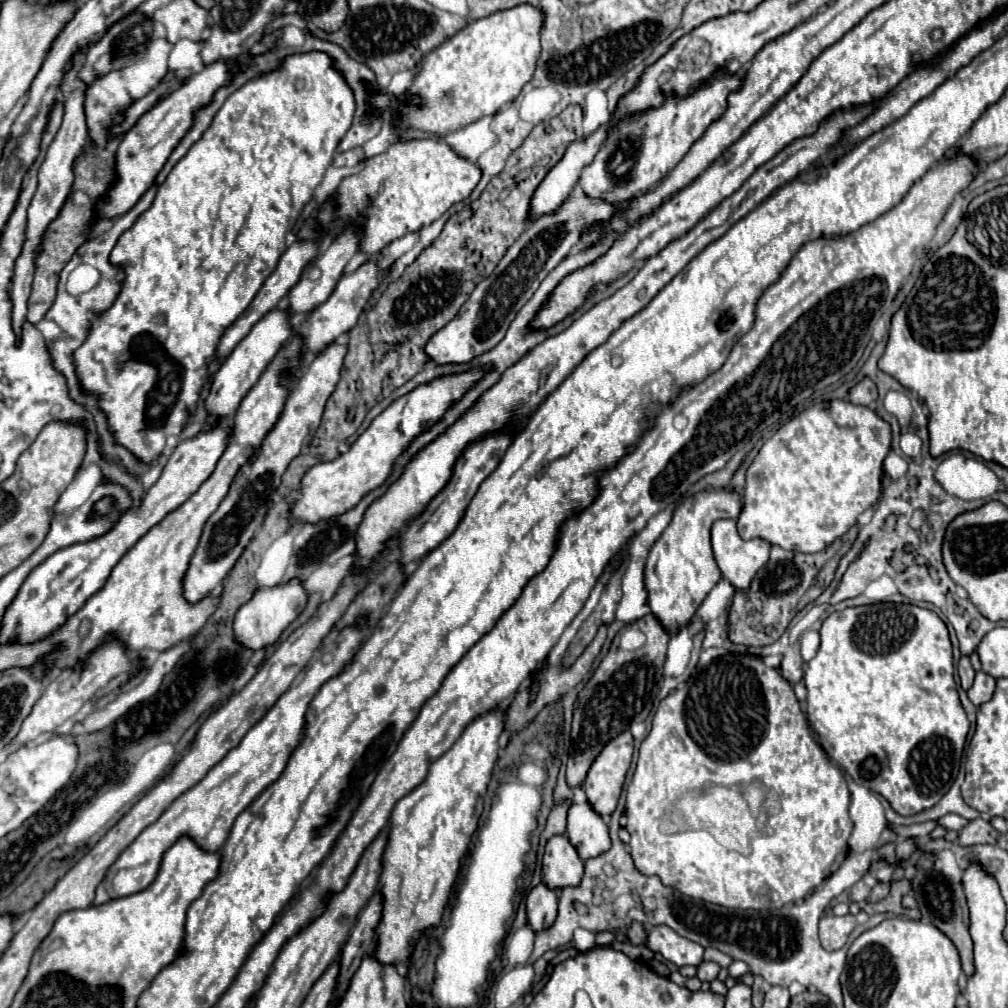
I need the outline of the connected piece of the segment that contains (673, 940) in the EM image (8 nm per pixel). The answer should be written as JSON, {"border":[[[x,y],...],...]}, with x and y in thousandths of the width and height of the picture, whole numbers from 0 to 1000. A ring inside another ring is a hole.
{"border":[[[651,918],[641,922],[641,939],[649,945],[655,945],[659,951],[667,953],[671,959],[688,957],[692,959],[698,953],[698,939],[692,936],[675,930],[663,918]]]}

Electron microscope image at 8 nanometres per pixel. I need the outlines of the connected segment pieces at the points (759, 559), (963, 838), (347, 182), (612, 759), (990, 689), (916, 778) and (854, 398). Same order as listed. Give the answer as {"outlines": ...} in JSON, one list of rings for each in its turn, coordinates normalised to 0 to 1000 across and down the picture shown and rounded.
{"outlines":[[[[714,515],[706,521],[706,545],[716,572],[734,586],[742,586],[764,551],[762,537],[734,535],[728,515]]],[[[966,813],[962,814],[952,826],[950,826],[950,838],[954,840],[962,840],[962,838],[970,838],[970,836],[988,836],[990,824],[978,814],[978,813]]],[[[421,136],[421,138],[407,138],[407,140],[395,140],[385,150],[363,158],[363,166],[353,176],[343,176],[335,186],[335,205],[329,207],[329,203],[323,199],[315,209],[315,219],[329,227],[335,221],[341,223],[341,215],[363,215],[361,227],[359,227],[359,249],[365,253],[377,251],[385,241],[389,241],[395,235],[401,235],[409,229],[415,229],[435,215],[438,215],[448,203],[460,199],[466,195],[474,180],[478,178],[478,170],[472,162],[460,158],[454,154],[438,136]]],[[[617,725],[613,731],[603,735],[589,753],[579,775],[579,785],[595,809],[603,809],[611,803],[627,747],[629,731],[625,725]]],[[[974,666],[968,668],[968,674],[966,674],[966,680],[964,684],[960,686],[960,693],[964,693],[964,697],[968,701],[972,701],[974,697],[982,695],[984,689],[988,686],[988,674],[984,674],[984,670],[976,670]]],[[[869,598],[869,600],[859,600],[859,602],[845,602],[837,606],[827,606],[821,610],[813,622],[813,644],[812,650],[802,658],[802,664],[798,668],[798,678],[802,686],[800,693],[800,707],[804,717],[808,719],[815,743],[819,749],[829,755],[837,765],[855,781],[865,783],[879,791],[885,799],[885,803],[893,809],[909,809],[917,803],[927,801],[935,791],[940,781],[944,781],[950,763],[952,763],[952,753],[958,737],[958,729],[962,723],[960,711],[956,707],[956,702],[952,699],[949,680],[946,675],[946,660],[944,660],[944,638],[940,632],[940,624],[937,616],[923,604],[915,604],[909,600],[897,600],[897,598]]],[[[859,374],[859,376],[855,376],[849,384],[843,386],[841,396],[843,396],[847,402],[859,402],[859,404],[861,404],[863,400],[867,400],[867,398],[871,396],[871,386],[869,386],[869,382]]]]}

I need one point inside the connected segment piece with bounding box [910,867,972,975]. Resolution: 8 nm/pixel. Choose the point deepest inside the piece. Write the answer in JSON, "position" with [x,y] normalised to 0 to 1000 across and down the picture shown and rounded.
{"position":[935,896]}

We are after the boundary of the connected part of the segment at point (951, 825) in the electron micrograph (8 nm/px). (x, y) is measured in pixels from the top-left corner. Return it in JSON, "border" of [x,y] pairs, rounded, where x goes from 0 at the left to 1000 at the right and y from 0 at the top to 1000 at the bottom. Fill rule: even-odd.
{"border":[[[937,809],[931,813],[931,818],[938,820],[938,822],[946,822],[946,824],[952,824],[958,816],[960,816],[960,813],[956,813],[952,809]]]}

